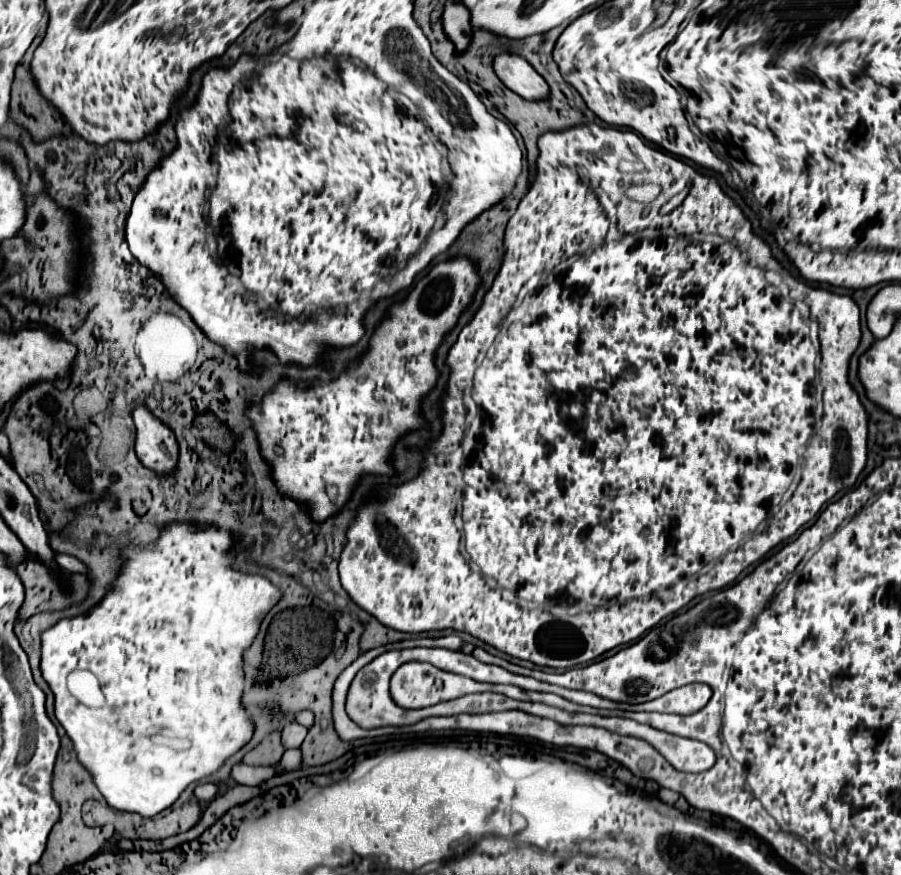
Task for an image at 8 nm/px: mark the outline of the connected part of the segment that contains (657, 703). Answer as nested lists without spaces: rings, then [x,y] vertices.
[[[686,684],[676,688],[656,700],[646,702],[650,712],[672,712],[672,714],[692,714],[706,706],[712,690],[706,684]]]

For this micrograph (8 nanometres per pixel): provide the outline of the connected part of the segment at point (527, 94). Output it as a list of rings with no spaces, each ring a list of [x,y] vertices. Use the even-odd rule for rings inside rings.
[[[502,52],[492,62],[500,82],[526,100],[542,100],[548,96],[546,80],[518,54]]]

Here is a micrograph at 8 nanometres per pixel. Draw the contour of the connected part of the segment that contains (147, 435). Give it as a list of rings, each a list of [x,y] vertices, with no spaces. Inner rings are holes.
[[[142,402],[132,408],[132,420],[136,426],[136,454],[140,462],[156,472],[170,472],[178,460],[174,432],[154,418],[150,408]]]

